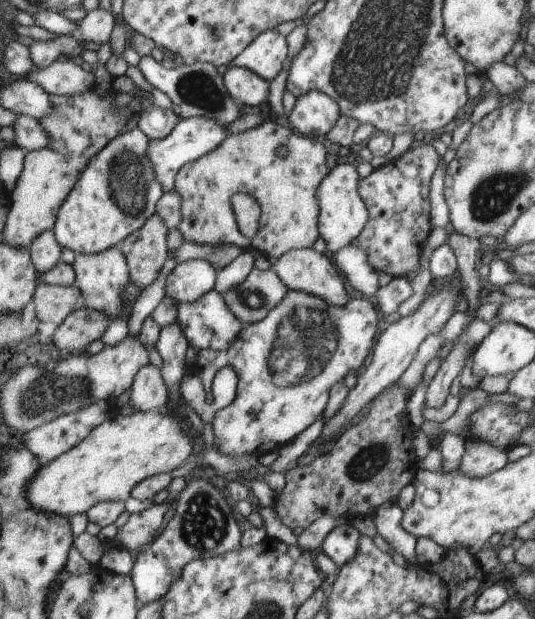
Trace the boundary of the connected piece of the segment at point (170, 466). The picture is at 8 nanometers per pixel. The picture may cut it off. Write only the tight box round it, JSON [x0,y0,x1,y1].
[27,408,193,516]

